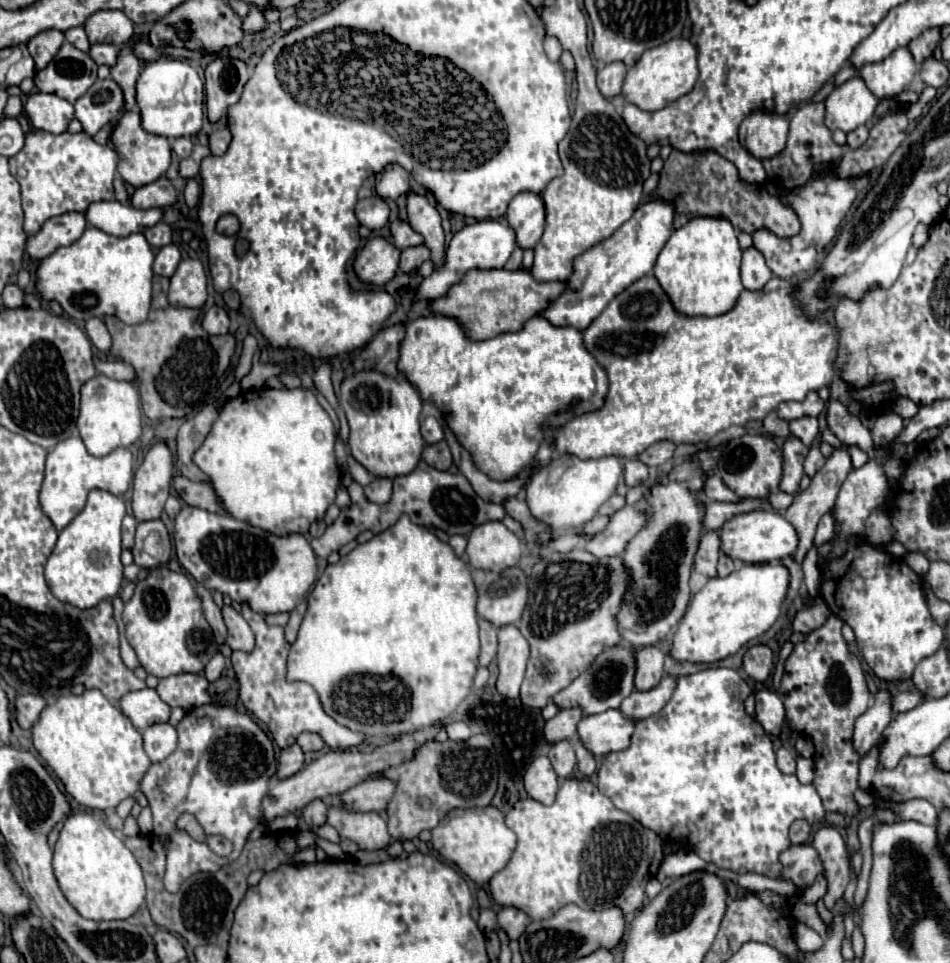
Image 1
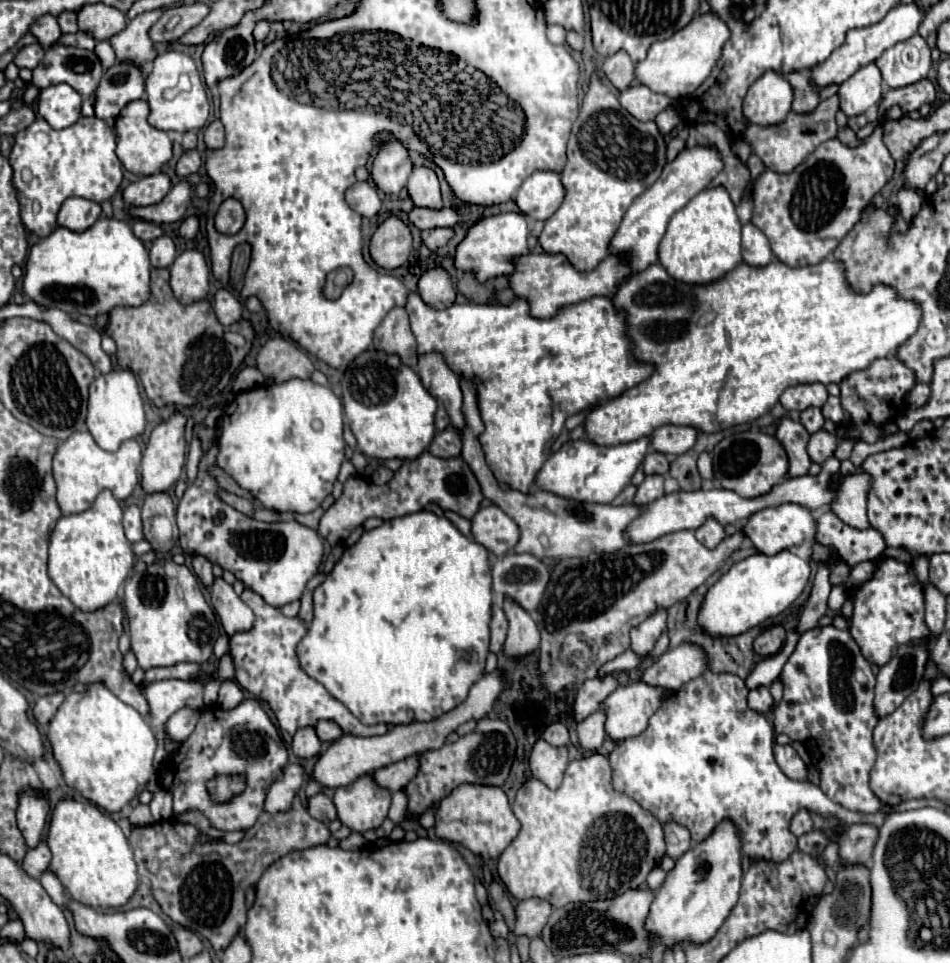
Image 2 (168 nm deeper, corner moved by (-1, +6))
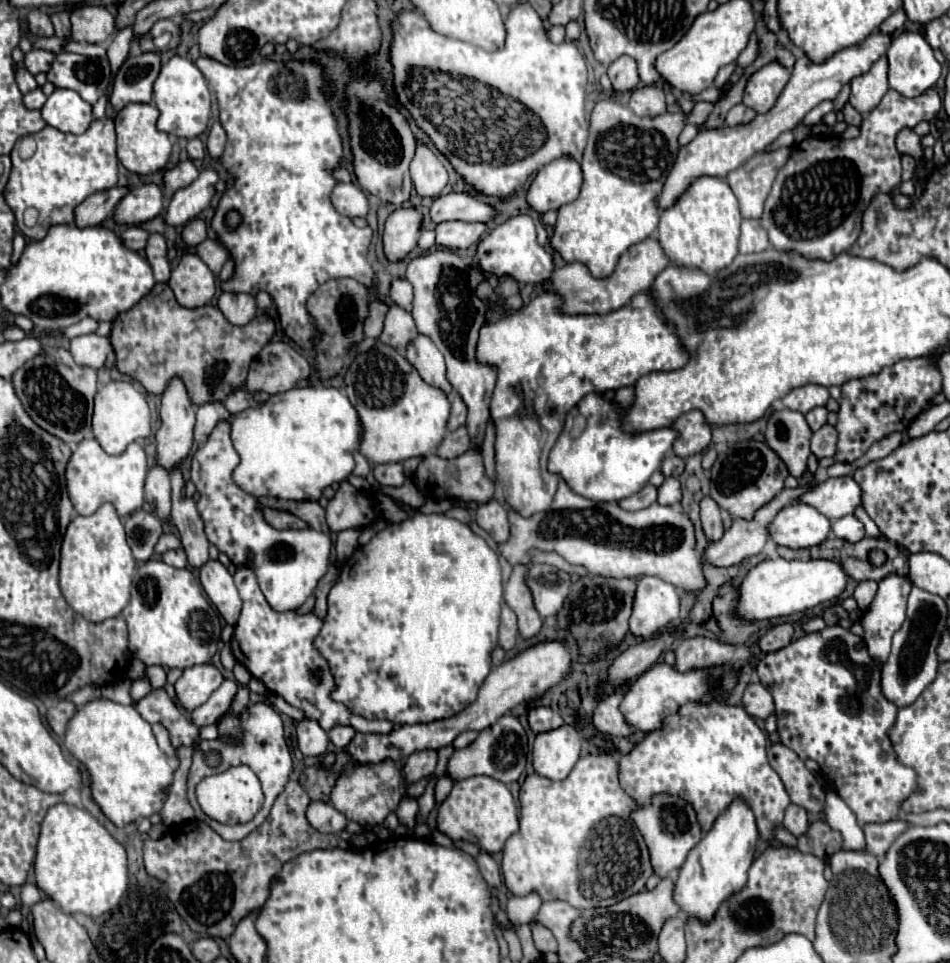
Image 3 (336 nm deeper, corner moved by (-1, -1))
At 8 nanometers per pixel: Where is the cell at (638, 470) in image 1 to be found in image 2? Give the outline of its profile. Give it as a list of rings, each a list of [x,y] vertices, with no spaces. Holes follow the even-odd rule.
[[[649,452],[645,462],[643,462],[643,470],[645,474],[665,474],[669,472],[669,458],[665,454],[659,454],[659,452]]]

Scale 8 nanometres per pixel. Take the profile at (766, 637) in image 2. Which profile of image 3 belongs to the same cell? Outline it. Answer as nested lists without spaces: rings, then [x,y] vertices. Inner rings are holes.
[[[787,623],[775,625],[773,629],[769,629],[769,631],[761,637],[759,647],[761,647],[763,653],[773,653],[773,651],[779,651],[779,649],[787,647],[789,641],[791,641],[791,637],[793,637],[793,627],[791,627],[791,625],[787,625]]]

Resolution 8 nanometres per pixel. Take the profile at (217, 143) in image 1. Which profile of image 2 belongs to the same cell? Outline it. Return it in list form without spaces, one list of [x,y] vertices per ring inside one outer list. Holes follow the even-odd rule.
[[[213,120],[205,130],[205,144],[209,150],[219,150],[225,144],[225,130],[221,120]]]

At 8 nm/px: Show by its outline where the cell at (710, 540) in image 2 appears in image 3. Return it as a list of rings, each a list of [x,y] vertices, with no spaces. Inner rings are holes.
[[[705,497],[701,501],[701,525],[707,541],[717,541],[723,537],[723,521],[719,505],[711,497]]]

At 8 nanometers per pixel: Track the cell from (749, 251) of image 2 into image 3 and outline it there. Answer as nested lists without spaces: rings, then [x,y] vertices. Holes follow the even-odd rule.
[[[745,219],[741,223],[739,253],[761,253],[765,249],[769,249],[769,239],[765,229],[757,219]]]

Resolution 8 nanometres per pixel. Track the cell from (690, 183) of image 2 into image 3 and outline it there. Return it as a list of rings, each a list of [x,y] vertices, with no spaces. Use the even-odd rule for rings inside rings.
[[[875,31],[865,41],[861,41],[859,45],[853,45],[849,49],[839,51],[831,59],[827,59],[825,63],[819,63],[819,65],[811,63],[805,55],[799,53],[787,87],[783,89],[781,97],[777,99],[777,105],[767,115],[757,115],[749,125],[741,125],[741,129],[725,127],[725,129],[701,131],[701,133],[697,133],[697,137],[689,145],[679,149],[677,161],[675,161],[675,165],[673,165],[665,185],[663,185],[661,195],[657,197],[657,207],[659,209],[673,207],[677,203],[677,199],[689,189],[689,185],[693,181],[697,181],[699,177],[705,177],[705,175],[709,175],[709,177],[727,177],[727,173],[731,173],[733,169],[743,165],[749,157],[763,151],[783,131],[789,131],[797,123],[801,123],[803,117],[813,107],[817,107],[821,101],[835,99],[843,85],[849,85],[855,77],[865,75],[869,71],[869,67],[887,53],[887,49],[891,45],[891,39],[893,39],[893,35]]]

